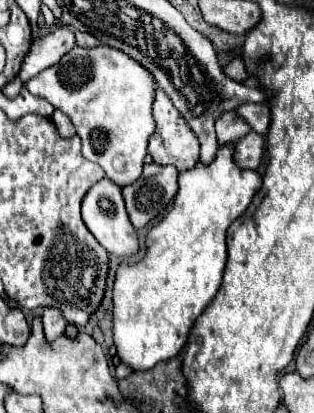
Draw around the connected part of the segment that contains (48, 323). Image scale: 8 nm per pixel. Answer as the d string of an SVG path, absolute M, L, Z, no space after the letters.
M51 307L43 309L41 323L43 323L43 335L45 335L47 341L53 341L59 335L63 335L65 333L65 325L67 325L67 321L63 319L63 315L59 315L59 311L55 311Z

